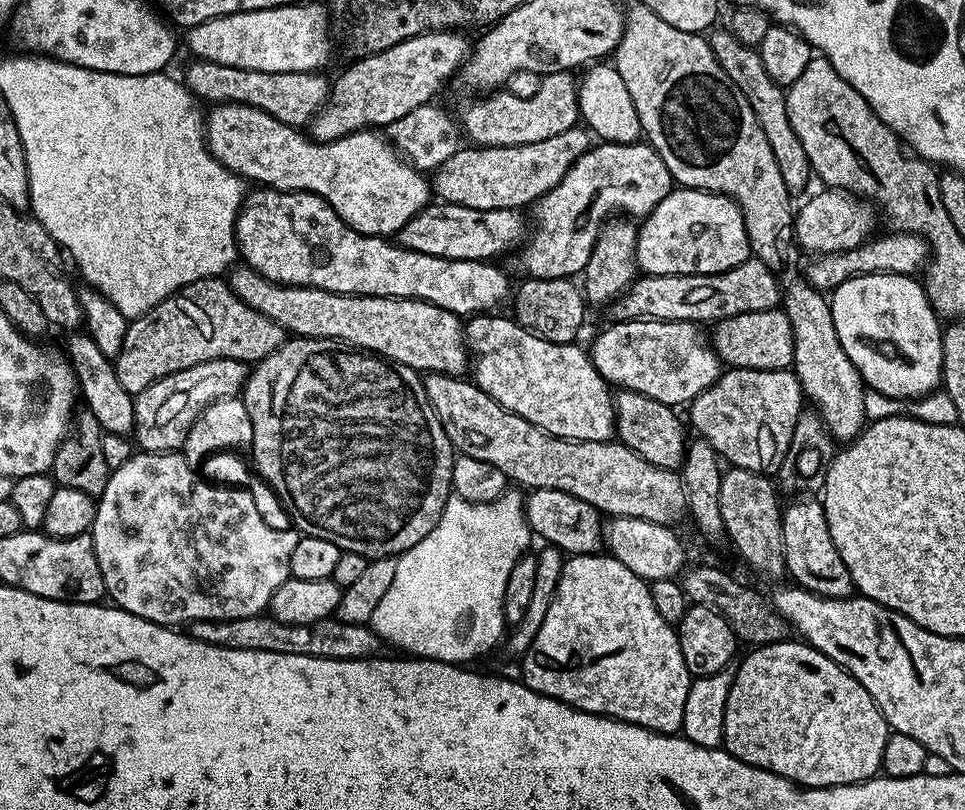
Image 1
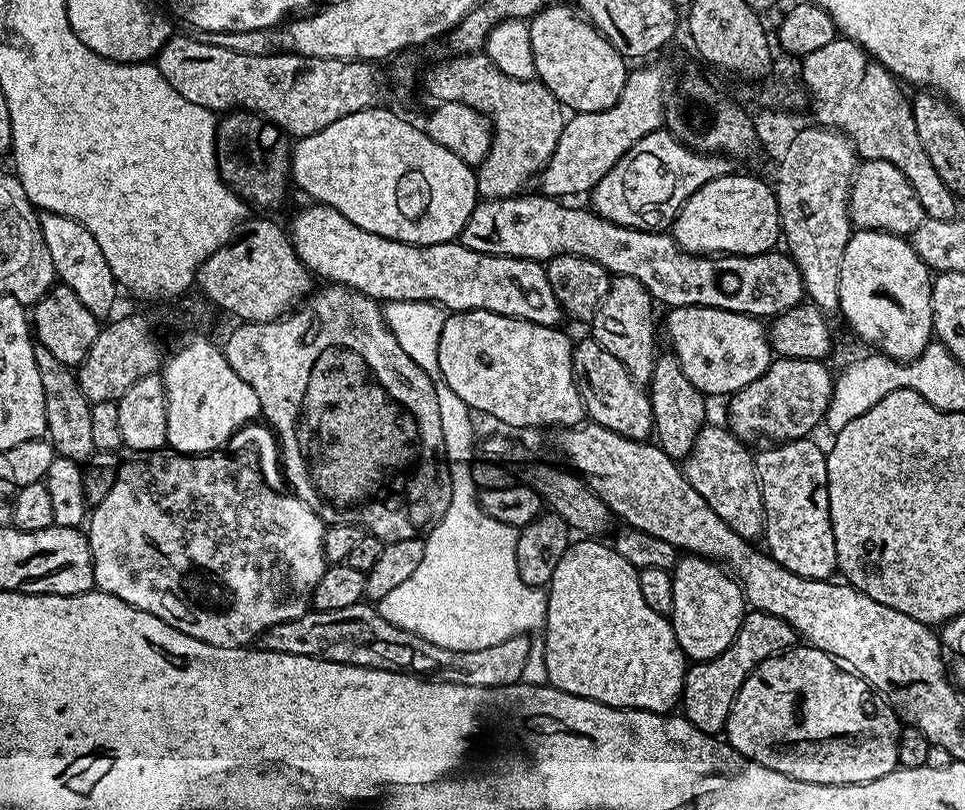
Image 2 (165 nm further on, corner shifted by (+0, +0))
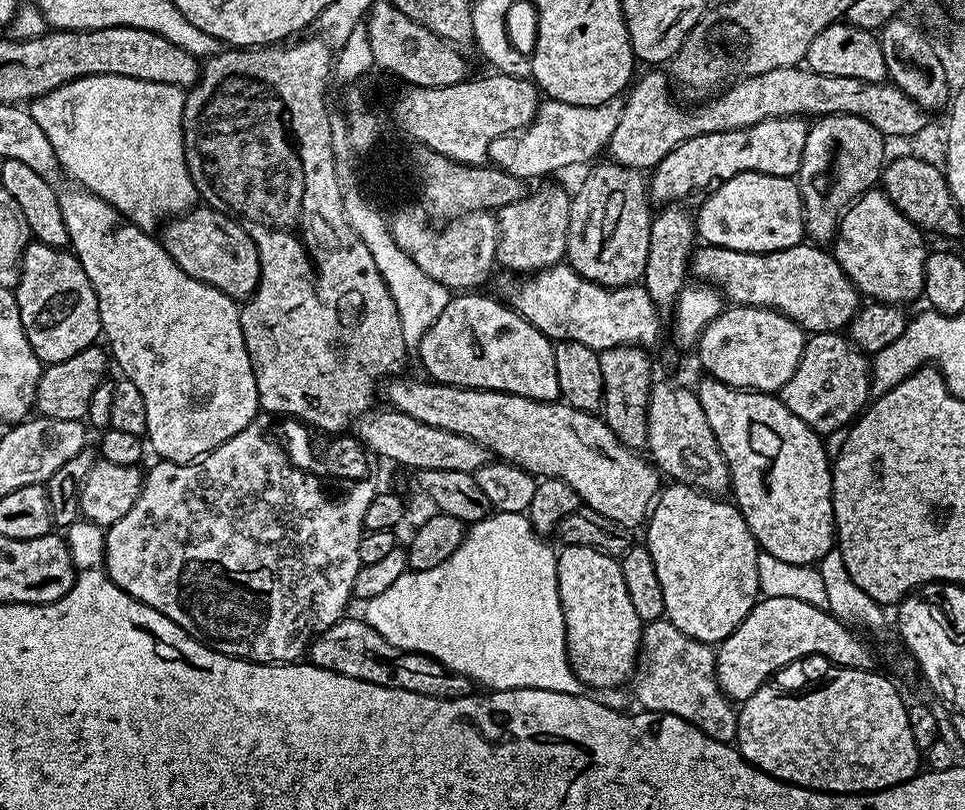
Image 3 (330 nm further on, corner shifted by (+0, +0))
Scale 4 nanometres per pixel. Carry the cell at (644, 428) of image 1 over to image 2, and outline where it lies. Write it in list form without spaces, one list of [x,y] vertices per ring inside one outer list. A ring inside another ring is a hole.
[[[585,338],[576,340],[572,350],[572,375],[576,381],[576,388],[584,403],[587,419],[593,424],[601,424],[606,430],[614,430],[614,434],[622,434],[622,438],[647,441],[653,435],[652,407],[647,391],[633,380],[630,370],[610,354],[597,340]]]

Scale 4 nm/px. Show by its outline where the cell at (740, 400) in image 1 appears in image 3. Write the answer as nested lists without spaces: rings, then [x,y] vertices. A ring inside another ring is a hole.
[[[839,331],[818,332],[809,335],[804,345],[804,353],[800,359],[798,370],[794,370],[790,380],[781,386],[778,393],[779,399],[788,407],[790,414],[802,418],[802,422],[806,422],[806,426],[810,426],[821,434],[847,429],[853,423],[857,413],[865,407],[864,395],[867,397],[870,392],[869,357],[853,350],[849,341],[845,337],[844,341],[840,336],[843,335]]]

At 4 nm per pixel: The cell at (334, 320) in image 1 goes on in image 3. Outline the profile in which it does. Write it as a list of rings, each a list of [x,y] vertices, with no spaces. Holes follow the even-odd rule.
[[[196,206],[169,219],[163,228],[164,233],[158,236],[160,243],[170,258],[174,258],[176,265],[190,274],[190,278],[198,278],[198,282],[214,286],[237,302],[247,301],[259,286],[260,255],[254,238],[241,221],[229,216],[227,212]]]

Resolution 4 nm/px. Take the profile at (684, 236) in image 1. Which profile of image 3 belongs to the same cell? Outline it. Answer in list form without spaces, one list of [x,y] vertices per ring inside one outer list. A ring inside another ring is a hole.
[[[743,172],[723,181],[704,198],[700,213],[694,216],[696,231],[704,244],[743,252],[777,252],[805,239],[800,190],[789,177]]]

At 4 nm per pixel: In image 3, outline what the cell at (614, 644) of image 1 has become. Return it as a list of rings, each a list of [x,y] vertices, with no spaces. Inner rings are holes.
[[[569,544],[561,549],[556,558],[556,573],[572,672],[581,685],[616,688],[623,680],[633,679],[644,638],[644,624],[630,602],[620,560],[586,546]]]

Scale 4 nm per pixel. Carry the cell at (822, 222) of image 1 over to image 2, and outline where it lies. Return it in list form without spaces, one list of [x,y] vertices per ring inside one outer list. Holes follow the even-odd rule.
[[[866,160],[857,163],[856,175],[852,178],[852,194],[848,197],[848,219],[851,220],[853,229],[869,228],[875,232],[892,232],[896,236],[908,238],[925,218],[924,207],[922,202],[918,202],[914,186],[906,178],[906,174],[898,170],[898,166],[885,160]]]

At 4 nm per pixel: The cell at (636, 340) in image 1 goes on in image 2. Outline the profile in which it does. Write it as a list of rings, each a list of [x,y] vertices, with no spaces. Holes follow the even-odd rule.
[[[673,308],[667,314],[668,340],[672,343],[669,344],[670,350],[678,358],[682,374],[686,374],[686,378],[690,378],[690,382],[694,382],[705,397],[731,397],[733,392],[742,390],[742,386],[750,386],[754,378],[760,378],[772,365],[774,353],[772,345],[768,343],[768,333],[765,325],[755,316],[717,308]]]

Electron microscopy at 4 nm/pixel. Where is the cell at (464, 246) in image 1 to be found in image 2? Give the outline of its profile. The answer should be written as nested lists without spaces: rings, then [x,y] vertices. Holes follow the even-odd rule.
[[[543,194],[536,196],[506,196],[499,200],[481,199],[470,214],[466,226],[458,237],[459,243],[470,250],[491,256],[509,256],[523,260],[547,262],[556,256],[582,256],[594,260],[616,276],[638,278],[652,295],[653,301],[673,308],[717,308],[741,312],[757,318],[775,318],[786,310],[798,306],[805,299],[804,279],[792,257],[780,250],[763,252],[757,256],[730,256],[727,254],[697,254],[686,252],[664,230],[627,228],[603,220],[595,212],[584,208],[567,208],[567,203]]]

